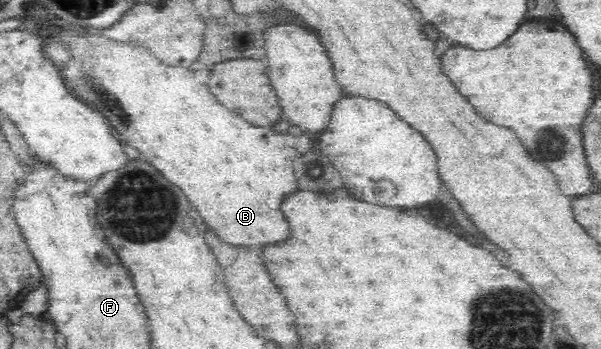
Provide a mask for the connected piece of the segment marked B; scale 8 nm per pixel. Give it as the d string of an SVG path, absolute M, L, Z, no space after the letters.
M58 29L54 33L52 40L64 43L72 53L72 61L66 69L62 69L66 85L76 91L76 97L92 101L92 105L108 117L110 125L116 127L120 141L136 147L152 167L156 167L172 185L180 187L208 229L214 230L222 241L230 245L252 249L264 249L266 245L282 243L292 237L290 222L281 209L284 199L299 190L293 163L298 156L313 149L307 134L298 137L284 135L244 121L237 113L222 107L206 85L198 85L194 81L192 68L160 65L160 60L143 47L128 49L120 43L116 45L112 39L98 37L90 30L72 34Z

